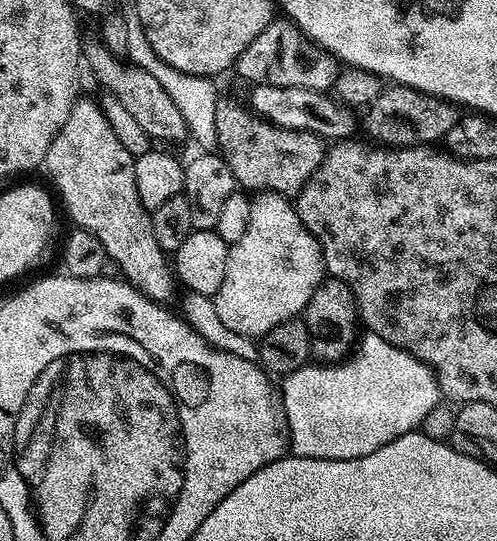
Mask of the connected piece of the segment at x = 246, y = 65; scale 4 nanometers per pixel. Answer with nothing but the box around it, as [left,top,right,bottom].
[235,17,342,92]

